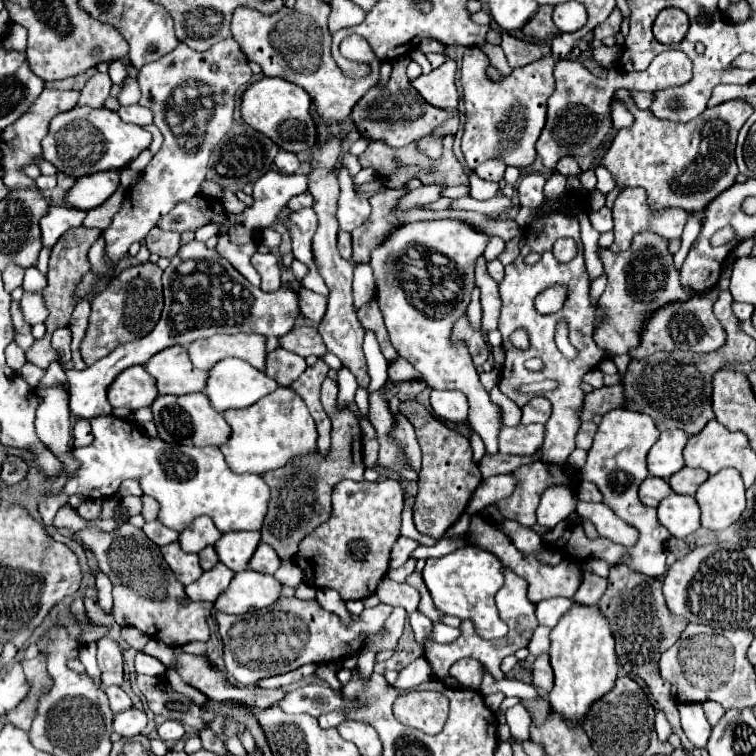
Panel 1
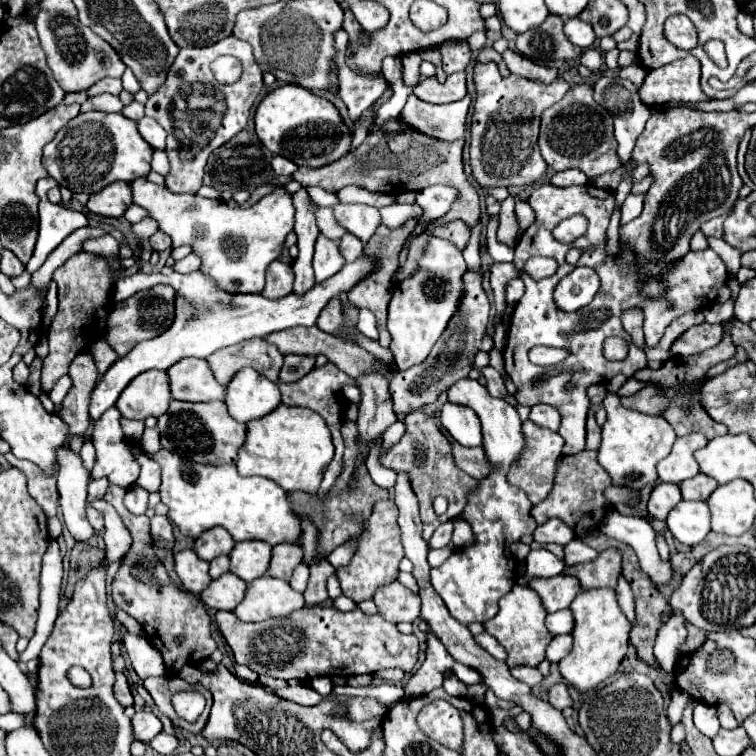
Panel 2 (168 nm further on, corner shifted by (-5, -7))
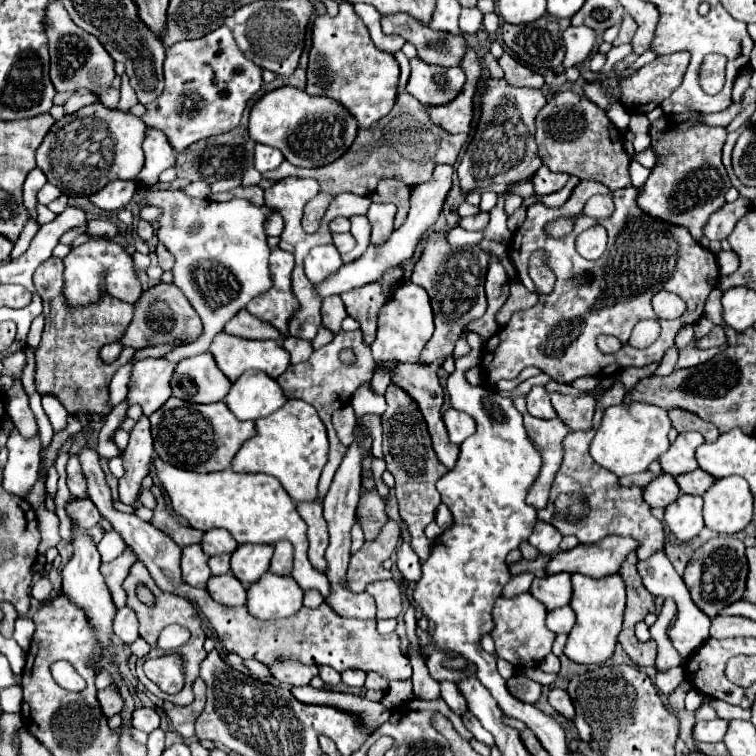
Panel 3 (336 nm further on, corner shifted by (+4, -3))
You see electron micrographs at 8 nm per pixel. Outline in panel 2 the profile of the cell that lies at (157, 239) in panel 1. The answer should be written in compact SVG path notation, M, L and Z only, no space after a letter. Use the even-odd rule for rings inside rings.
M158 230L156 234L152 234L150 244L152 244L152 248L156 248L156 252L160 252L160 250L170 250L170 248L172 248L170 238L168 238L162 230Z

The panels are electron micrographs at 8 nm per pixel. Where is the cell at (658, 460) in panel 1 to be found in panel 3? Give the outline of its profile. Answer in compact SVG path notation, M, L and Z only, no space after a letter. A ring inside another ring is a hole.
M683 432L675 438L665 454L659 456L661 470L671 476L679 476L697 468L695 448L703 444L703 436L699 432Z

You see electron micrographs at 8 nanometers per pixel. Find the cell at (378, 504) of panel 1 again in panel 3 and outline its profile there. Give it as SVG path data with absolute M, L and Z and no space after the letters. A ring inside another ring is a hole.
M393 518L383 524L379 536L371 542L365 542L359 552L351 556L345 586L351 592L365 592L365 586L375 580L391 578L391 572L383 568L383 562L391 558L399 542L399 526Z

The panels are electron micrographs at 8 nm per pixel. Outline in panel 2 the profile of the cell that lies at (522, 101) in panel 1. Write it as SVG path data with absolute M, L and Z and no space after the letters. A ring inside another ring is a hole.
M476 64L476 102L472 112L470 166L472 176L482 188L530 186L542 180L548 164L538 148L540 114L554 106L568 92L568 82L556 78L552 84L538 84L510 74L502 78L496 64Z

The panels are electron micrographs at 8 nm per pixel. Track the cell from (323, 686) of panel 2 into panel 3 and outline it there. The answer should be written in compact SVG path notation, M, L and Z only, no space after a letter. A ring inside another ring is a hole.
M275 662L275 666L269 668L279 682L291 686L307 686L315 676L319 676L317 666L303 666L299 662Z

